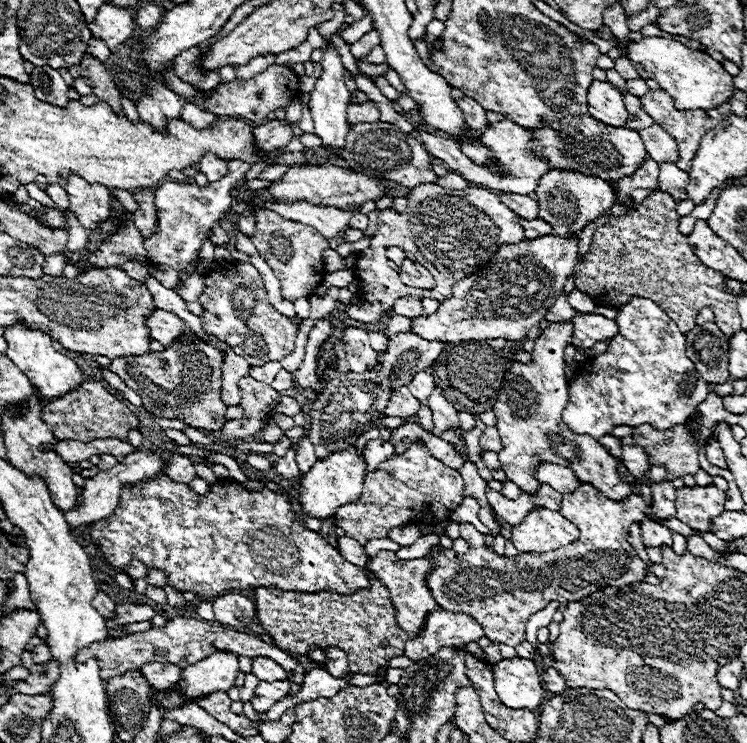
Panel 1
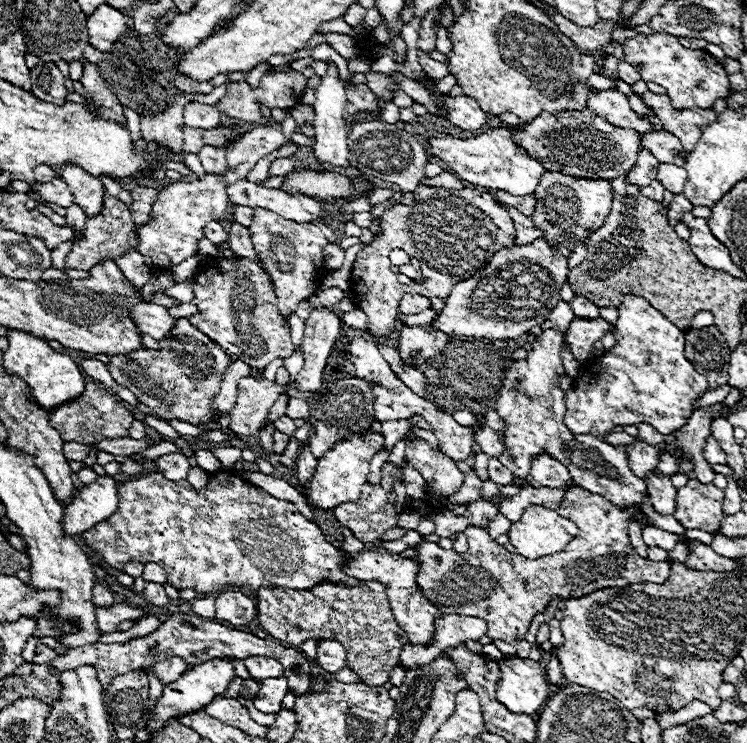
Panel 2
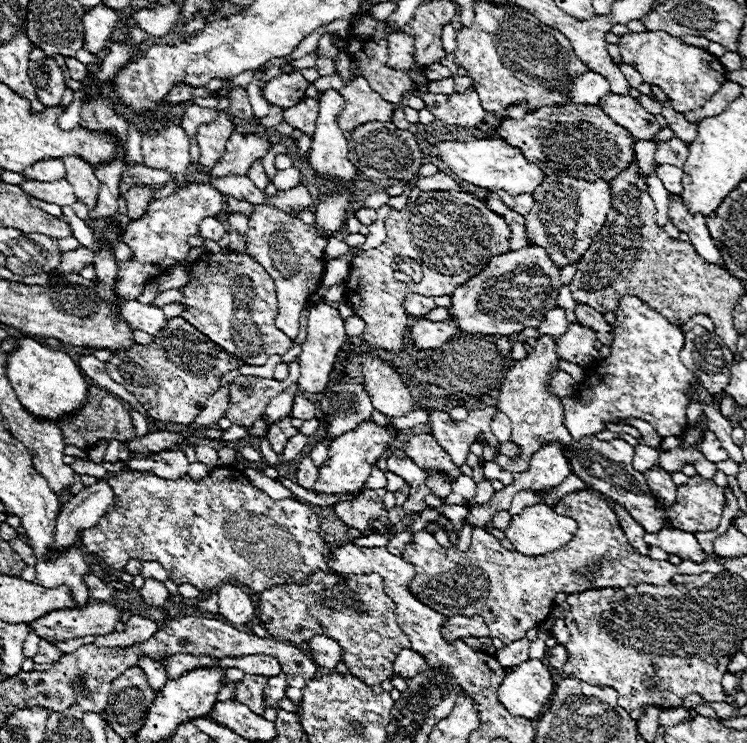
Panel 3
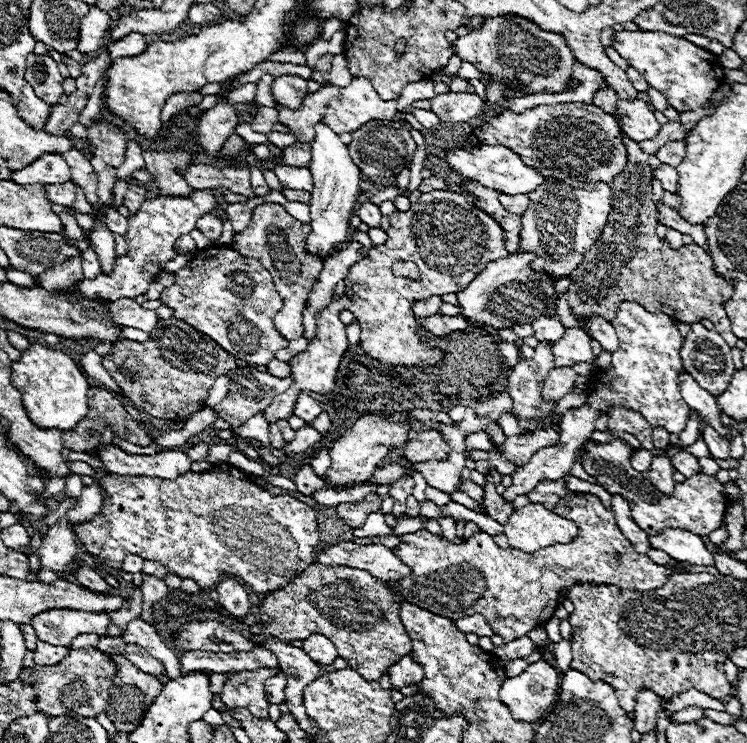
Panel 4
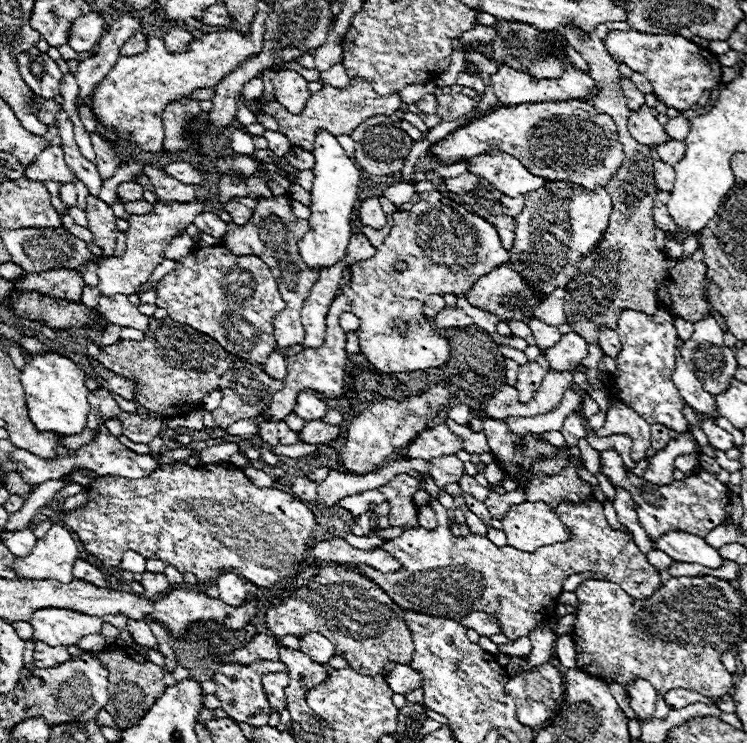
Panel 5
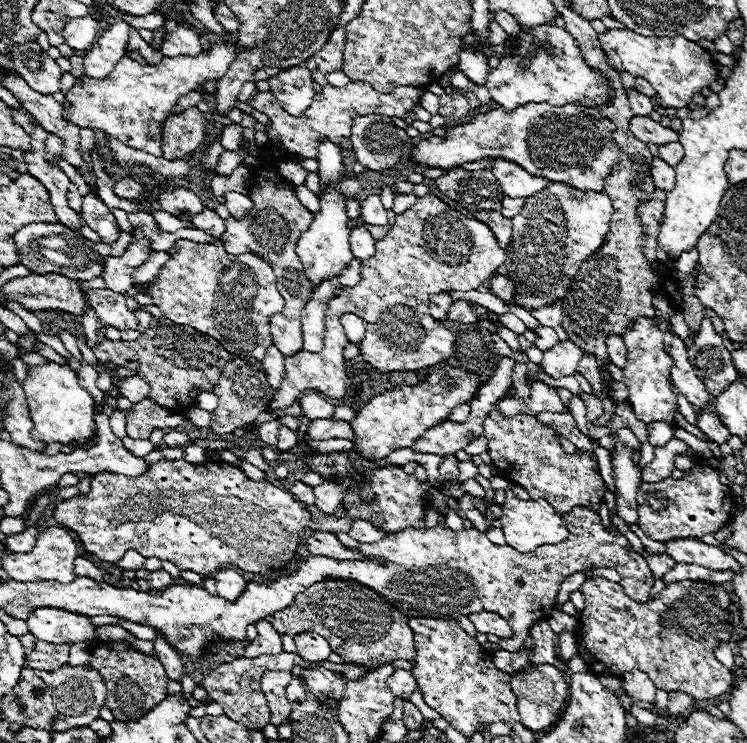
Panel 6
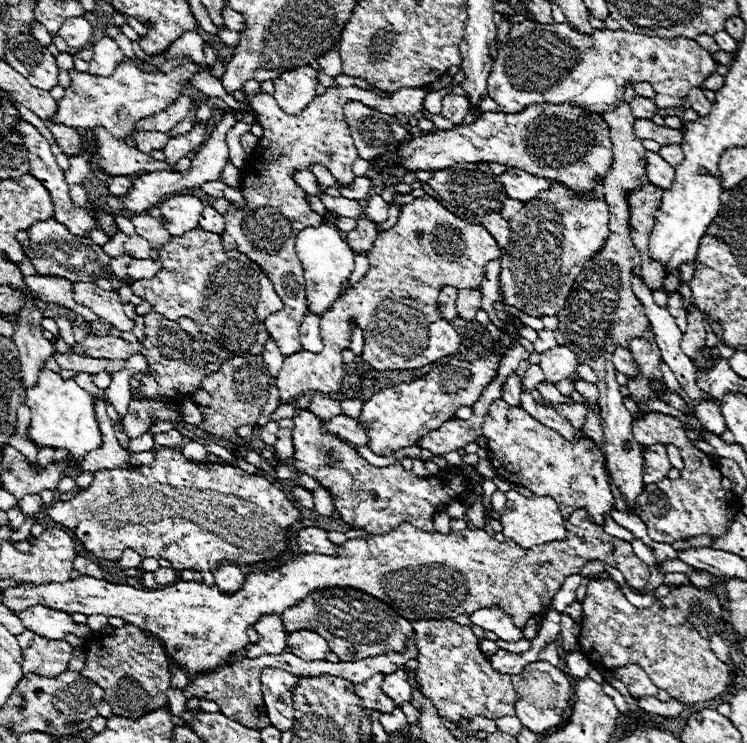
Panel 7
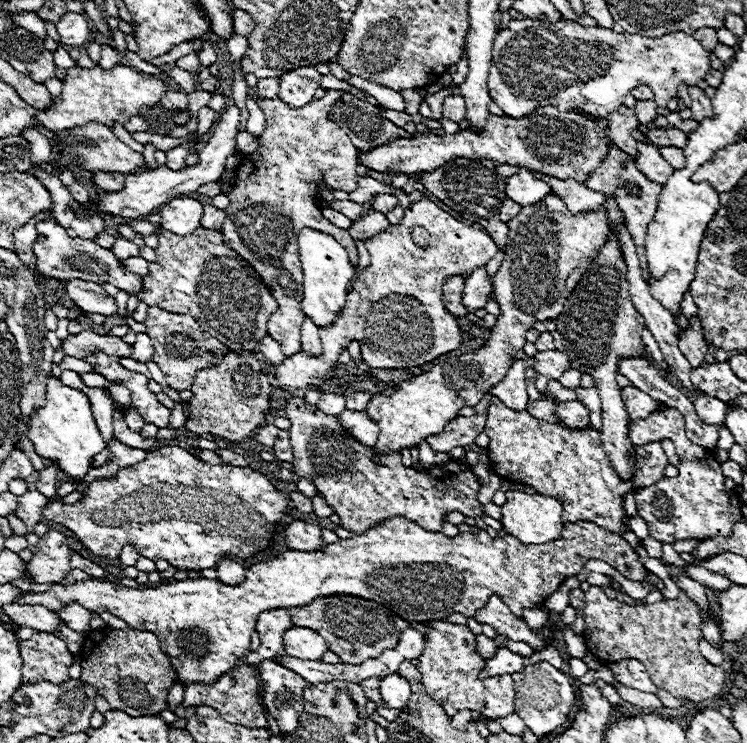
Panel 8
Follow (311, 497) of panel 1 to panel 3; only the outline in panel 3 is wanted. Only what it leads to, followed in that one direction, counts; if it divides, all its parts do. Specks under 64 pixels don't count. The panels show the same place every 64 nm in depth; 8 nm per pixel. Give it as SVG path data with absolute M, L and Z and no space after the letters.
M366 420L358 424L354 430L344 432L336 440L330 442L330 454L328 462L320 468L320 480L314 484L314 490L328 492L328 494L338 494L338 492L358 492L364 482L368 480L372 466L378 462L378 458L384 454L388 446L392 446L398 438L398 430L390 430L386 426L378 426L372 420Z

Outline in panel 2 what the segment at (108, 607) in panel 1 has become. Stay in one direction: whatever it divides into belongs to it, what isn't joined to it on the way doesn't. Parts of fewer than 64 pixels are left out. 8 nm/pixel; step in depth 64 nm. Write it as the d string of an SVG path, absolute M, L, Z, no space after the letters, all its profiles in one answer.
M94 584L94 592L92 592L92 600L96 606L108 606L108 604L114 604L114 598L112 594L102 586L102 584Z

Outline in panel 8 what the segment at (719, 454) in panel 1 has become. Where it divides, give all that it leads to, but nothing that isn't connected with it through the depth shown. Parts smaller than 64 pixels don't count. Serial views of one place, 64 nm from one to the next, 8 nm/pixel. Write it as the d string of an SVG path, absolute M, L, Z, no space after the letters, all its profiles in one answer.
M700 394L698 398L694 398L694 406L696 406L696 414L700 416L702 422L706 422L706 424L722 424L724 422L726 402L716 400L714 396L708 396L708 394Z

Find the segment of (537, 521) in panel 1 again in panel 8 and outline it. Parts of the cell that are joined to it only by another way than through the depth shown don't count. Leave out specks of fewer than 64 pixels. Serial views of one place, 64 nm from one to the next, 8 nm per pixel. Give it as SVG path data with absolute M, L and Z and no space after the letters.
M506 492L506 504L502 506L502 524L508 534L516 536L524 544L546 544L562 536L562 502L554 496L544 494L524 494L524 492Z

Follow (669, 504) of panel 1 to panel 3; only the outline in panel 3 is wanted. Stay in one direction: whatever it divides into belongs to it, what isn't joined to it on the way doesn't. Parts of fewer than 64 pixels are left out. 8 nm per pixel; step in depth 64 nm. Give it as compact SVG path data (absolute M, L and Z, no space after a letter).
M654 464L650 470L644 472L644 478L648 480L648 486L658 492L660 498L666 502L674 502L676 498L676 484L672 482L670 472L666 472L660 464Z

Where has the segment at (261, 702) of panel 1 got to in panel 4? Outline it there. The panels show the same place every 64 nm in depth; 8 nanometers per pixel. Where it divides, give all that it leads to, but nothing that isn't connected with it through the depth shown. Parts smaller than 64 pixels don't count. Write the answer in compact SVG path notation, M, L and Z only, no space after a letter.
M276 674L276 676L270 676L266 682L264 682L264 690L266 690L266 698L270 704L282 704L286 700L284 696L284 688L286 688L286 682L288 682L288 676L286 674Z

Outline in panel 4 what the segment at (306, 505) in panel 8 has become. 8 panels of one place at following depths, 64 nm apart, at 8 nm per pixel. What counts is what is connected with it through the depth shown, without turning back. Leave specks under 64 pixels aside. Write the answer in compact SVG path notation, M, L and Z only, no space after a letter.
M306 464L306 466L302 466L302 468L298 470L298 474L294 476L294 484L296 484L296 488L298 488L298 492L300 492L302 496L314 496L314 494L324 486L324 480L318 478L318 476L312 472L312 468Z

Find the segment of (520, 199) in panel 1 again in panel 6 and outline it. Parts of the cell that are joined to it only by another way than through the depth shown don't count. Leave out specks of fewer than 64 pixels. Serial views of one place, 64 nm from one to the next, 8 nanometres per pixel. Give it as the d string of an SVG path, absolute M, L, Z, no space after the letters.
M504 198L502 200L502 216L506 216L506 218L512 218L512 216L516 216L518 212L520 212L520 208L524 206L524 200L522 198Z

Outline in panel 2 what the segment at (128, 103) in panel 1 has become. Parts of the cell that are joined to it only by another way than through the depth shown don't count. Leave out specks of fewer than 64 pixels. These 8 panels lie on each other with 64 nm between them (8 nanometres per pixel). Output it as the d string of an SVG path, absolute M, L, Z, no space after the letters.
M124 108L124 116L126 116L126 126L130 128L132 140L138 142L138 138L140 138L140 116L132 108Z

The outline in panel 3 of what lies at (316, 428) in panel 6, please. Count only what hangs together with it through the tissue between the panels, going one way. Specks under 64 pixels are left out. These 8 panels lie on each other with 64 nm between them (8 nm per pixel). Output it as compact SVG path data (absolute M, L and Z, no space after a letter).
M296 432L296 436L292 436L290 440L288 440L288 444L284 446L284 452L282 452L282 456L286 458L286 460L294 460L312 440L310 440L312 436L304 436L302 432Z

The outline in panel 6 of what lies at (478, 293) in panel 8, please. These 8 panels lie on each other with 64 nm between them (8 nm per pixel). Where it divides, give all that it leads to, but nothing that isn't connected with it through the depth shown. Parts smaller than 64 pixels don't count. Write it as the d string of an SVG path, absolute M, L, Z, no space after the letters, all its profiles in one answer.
M456 300L450 306L450 310L448 310L448 320L462 322L462 324L476 322L476 316L474 316L474 310L472 310L472 302L468 302L468 300Z

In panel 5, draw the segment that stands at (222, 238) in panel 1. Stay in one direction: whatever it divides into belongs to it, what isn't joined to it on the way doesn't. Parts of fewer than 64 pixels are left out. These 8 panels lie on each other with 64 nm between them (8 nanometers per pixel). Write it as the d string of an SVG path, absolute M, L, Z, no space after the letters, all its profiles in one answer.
M202 212L194 218L194 226L198 226L198 230L214 236L214 238L222 238L226 234L226 222L220 220L214 212Z

